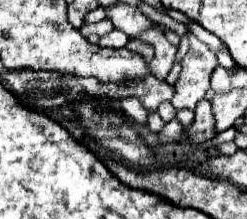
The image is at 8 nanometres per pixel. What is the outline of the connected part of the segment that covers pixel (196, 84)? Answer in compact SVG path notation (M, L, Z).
M188 32L189 51L181 61L181 73L175 83L175 97L171 99L175 109L195 109L197 101L205 97L209 89L209 77L217 67L217 55L209 45Z

